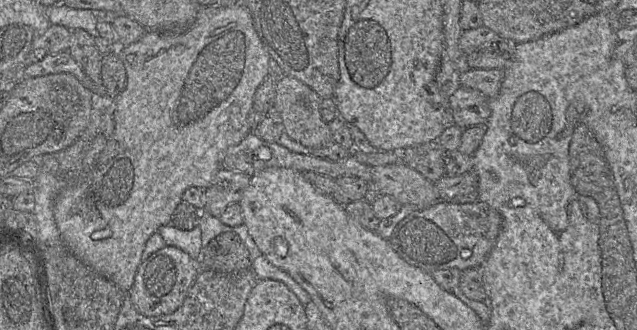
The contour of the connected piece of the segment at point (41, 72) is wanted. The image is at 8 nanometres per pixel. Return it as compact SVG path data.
M68 51L55 55L47 55L42 61L27 66L24 71L24 79L59 73L70 73L74 75L84 87L93 92L93 86L96 84L83 72Z

